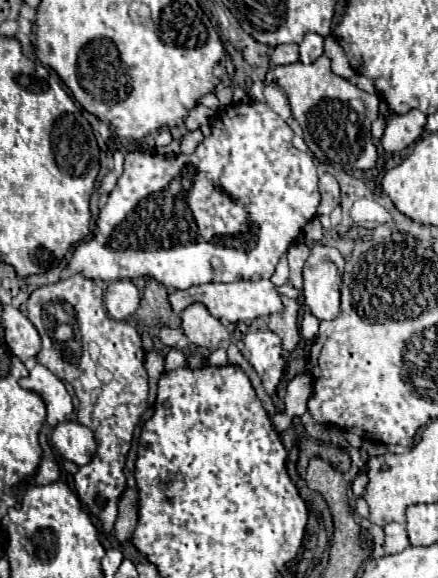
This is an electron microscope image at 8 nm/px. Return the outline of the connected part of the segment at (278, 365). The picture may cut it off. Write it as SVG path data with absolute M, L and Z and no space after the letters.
M271 330L247 332L243 338L243 356L257 370L267 394L274 396L287 364L281 338Z

